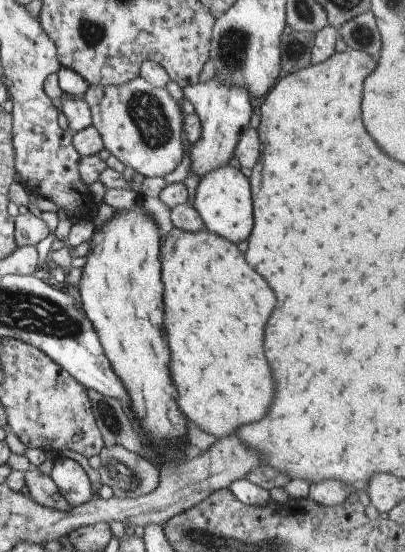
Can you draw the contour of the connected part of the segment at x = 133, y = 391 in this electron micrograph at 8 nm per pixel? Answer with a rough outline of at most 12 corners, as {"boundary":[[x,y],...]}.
{"boundary":[[158,227],[94,230],[80,308],[154,462],[194,450],[169,379]]}

